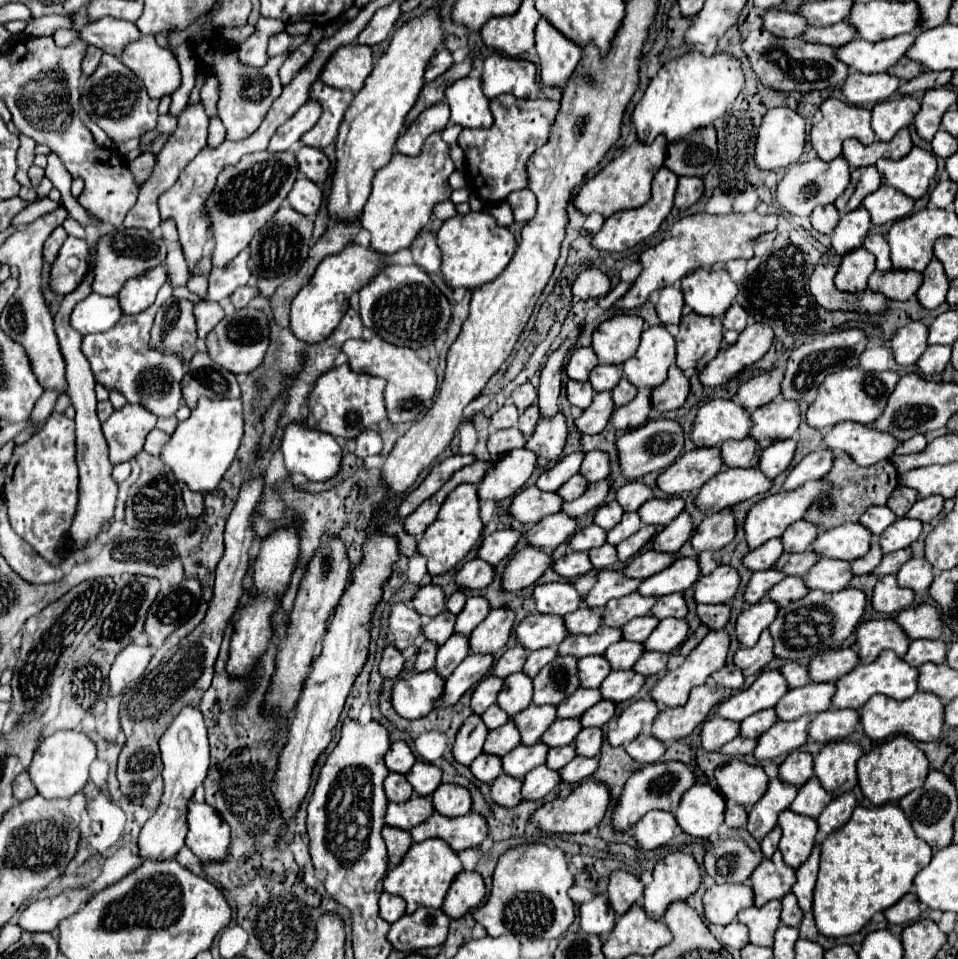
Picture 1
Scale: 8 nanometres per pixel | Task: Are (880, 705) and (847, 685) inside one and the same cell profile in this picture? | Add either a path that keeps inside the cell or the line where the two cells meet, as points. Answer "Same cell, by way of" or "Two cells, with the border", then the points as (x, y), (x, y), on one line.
Two cells, with the border (858, 710), (871, 697), (878, 694), (886, 695), (891, 699), (903, 700), (909, 699), (918, 690)

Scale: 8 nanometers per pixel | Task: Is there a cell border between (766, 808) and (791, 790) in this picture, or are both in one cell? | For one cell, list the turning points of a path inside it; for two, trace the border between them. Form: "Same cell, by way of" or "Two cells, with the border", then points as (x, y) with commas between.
Same cell, by way of (775, 795)

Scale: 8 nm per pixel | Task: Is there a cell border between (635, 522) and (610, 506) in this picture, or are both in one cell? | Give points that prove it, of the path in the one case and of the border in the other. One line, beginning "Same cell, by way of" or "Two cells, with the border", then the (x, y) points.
Two cells, with the border (606, 532), (609, 531), (609, 529), (615, 527), (617, 523), (619, 523), (619, 521), (623, 518), (624, 512)

